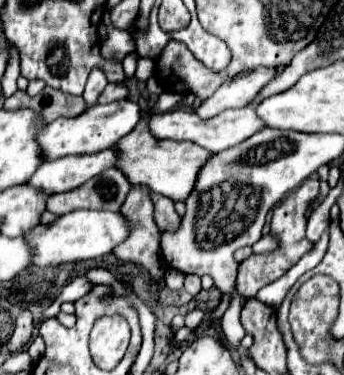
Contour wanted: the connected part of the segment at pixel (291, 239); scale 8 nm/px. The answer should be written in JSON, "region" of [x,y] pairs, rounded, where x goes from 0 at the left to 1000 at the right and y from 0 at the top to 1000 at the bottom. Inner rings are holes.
{"region":[[[895,475],[878,496],[866,496],[826,539],[814,539],[797,560],[791,560],[791,619],[814,635],[814,661],[797,677],[744,677],[715,688],[715,699],[698,704],[692,715],[692,773],[727,795],[744,789],[759,768],[773,757],[808,747],[826,725],[837,725],[890,672],[901,672],[913,661],[913,651],[890,635],[890,555],[895,544],[924,523],[924,496],[930,485],[919,475]]]}

